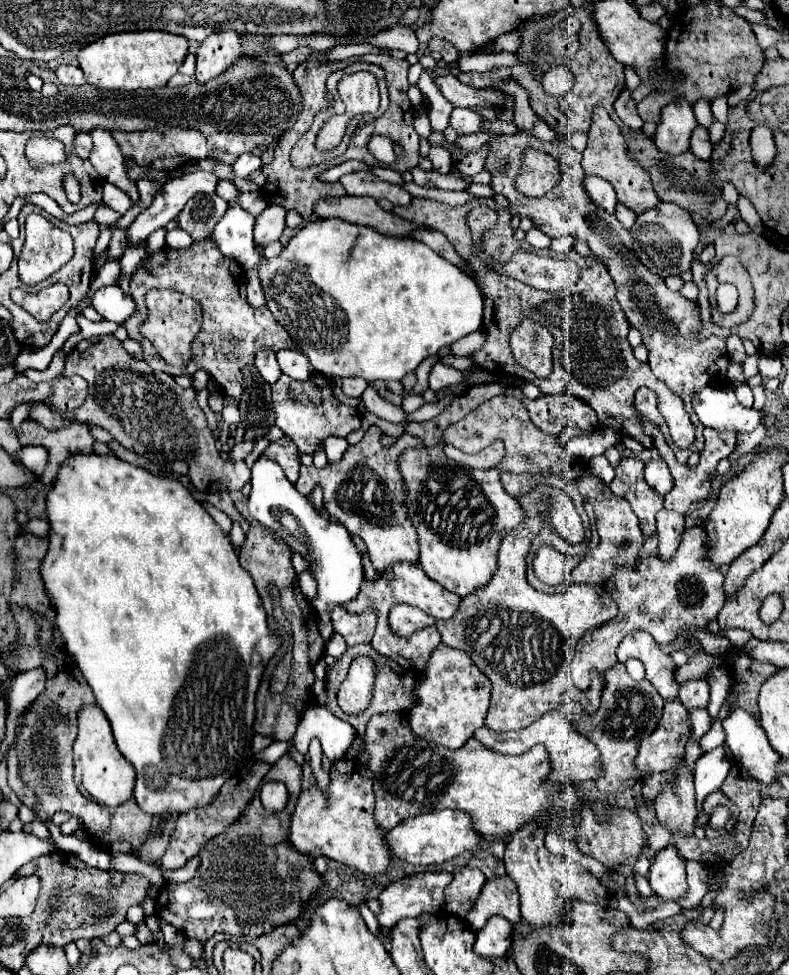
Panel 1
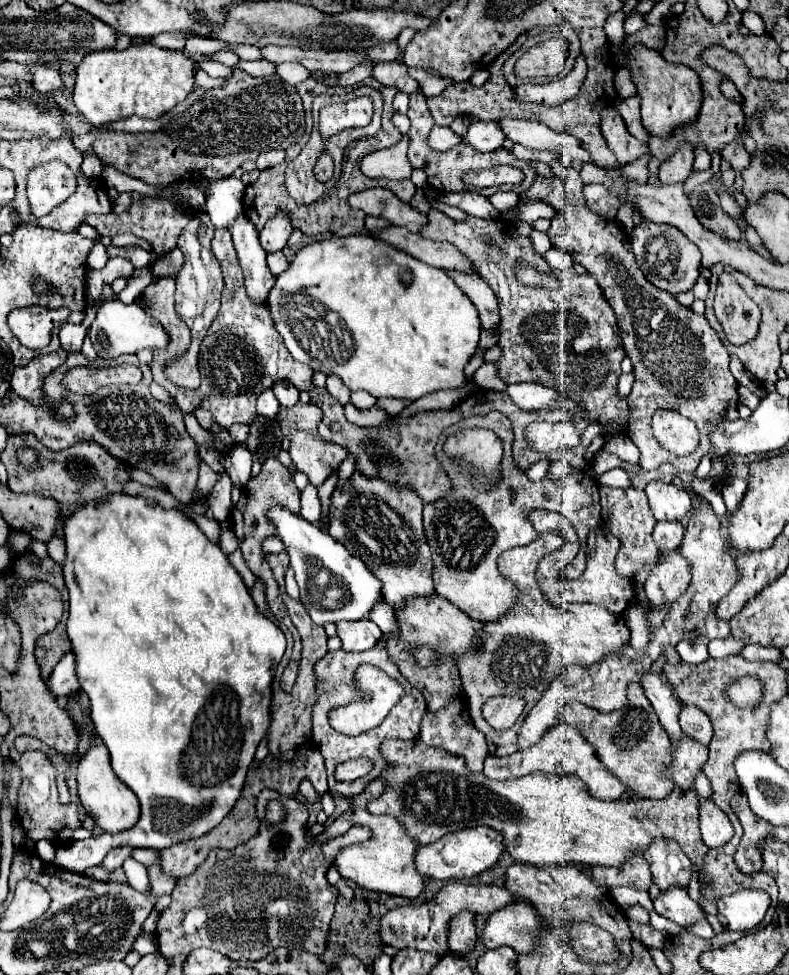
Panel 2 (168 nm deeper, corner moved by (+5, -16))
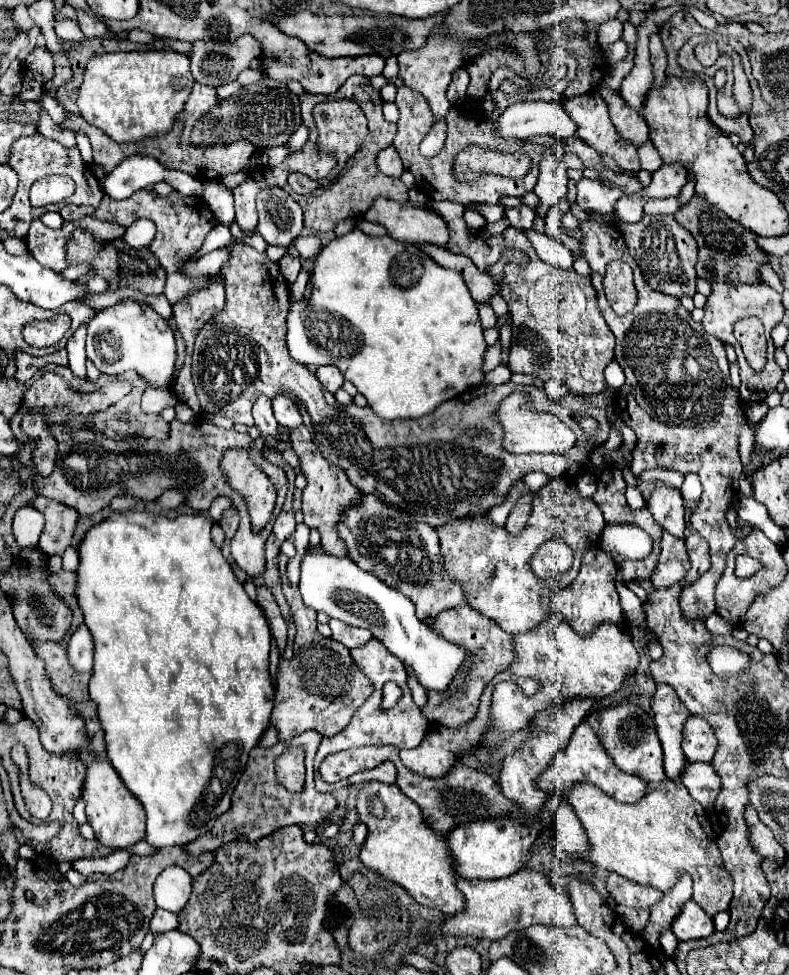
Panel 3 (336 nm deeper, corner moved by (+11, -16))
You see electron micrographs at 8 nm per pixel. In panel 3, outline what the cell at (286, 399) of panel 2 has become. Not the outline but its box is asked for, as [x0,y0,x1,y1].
[272,394,302,428]

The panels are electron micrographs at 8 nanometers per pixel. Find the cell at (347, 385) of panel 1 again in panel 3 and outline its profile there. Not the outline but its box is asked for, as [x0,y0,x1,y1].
[316,366,344,394]

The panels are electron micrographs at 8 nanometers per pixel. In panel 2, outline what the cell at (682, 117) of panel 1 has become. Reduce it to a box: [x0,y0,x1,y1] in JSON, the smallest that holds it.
[658,142,694,184]

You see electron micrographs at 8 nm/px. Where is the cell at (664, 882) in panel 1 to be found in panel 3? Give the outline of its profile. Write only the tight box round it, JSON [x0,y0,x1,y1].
[672,900,714,940]

